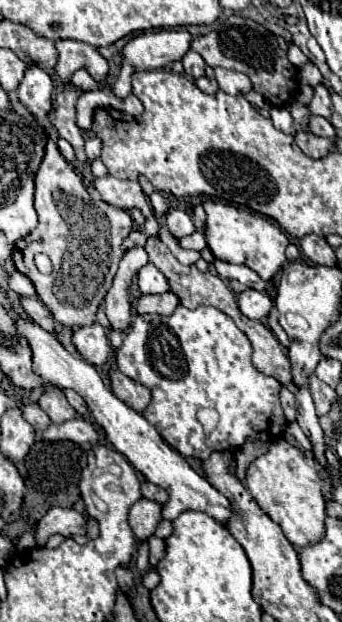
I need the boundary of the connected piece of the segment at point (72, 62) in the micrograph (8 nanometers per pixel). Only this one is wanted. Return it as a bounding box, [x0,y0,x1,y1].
[55,39,109,83]

